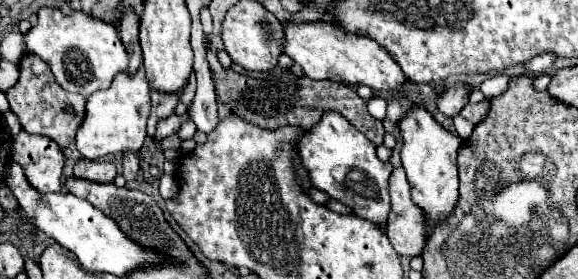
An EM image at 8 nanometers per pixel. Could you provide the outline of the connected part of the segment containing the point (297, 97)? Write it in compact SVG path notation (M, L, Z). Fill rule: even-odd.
M207 47L207 61L213 71L213 81L215 81L215 91L217 91L219 101L223 101L233 113L241 115L245 121L253 125L267 127L267 129L277 129L285 125L297 125L303 129L311 129L315 123L319 123L321 115L325 115L327 111L335 111L347 117L351 125L357 127L371 143L375 145L383 143L383 133L385 133L383 123L367 111L367 103L347 83L343 85L343 83L335 83L329 79L313 81L313 79L307 79L307 75L295 77L289 71L283 73L281 77L269 77L269 79L241 75L233 69L225 69L219 63L217 53L209 47Z

